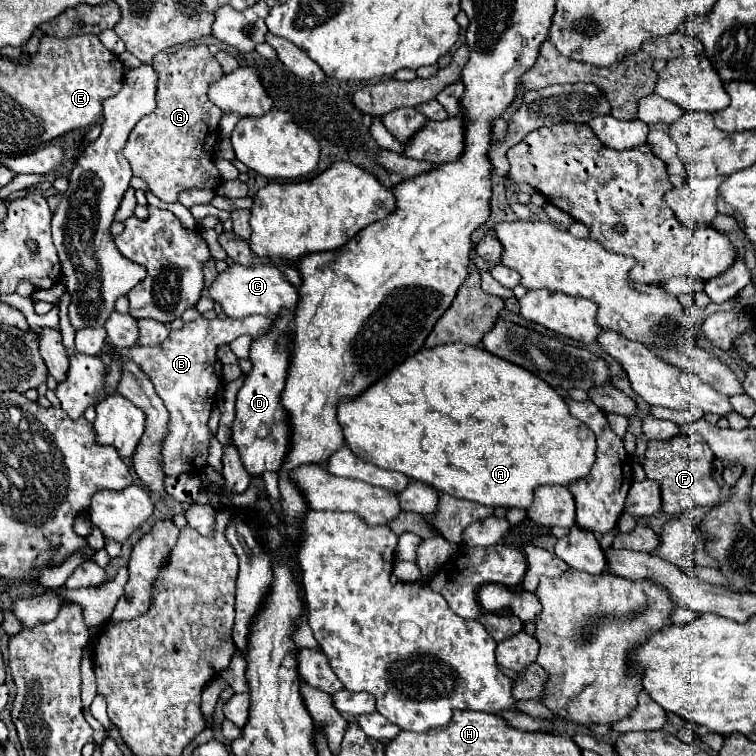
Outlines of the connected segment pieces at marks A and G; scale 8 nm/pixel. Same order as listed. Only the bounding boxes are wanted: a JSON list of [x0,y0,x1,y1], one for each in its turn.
[[338,344,596,508],[124,44,224,202]]

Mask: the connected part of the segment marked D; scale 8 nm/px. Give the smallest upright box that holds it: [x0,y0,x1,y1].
[232,312,294,476]

